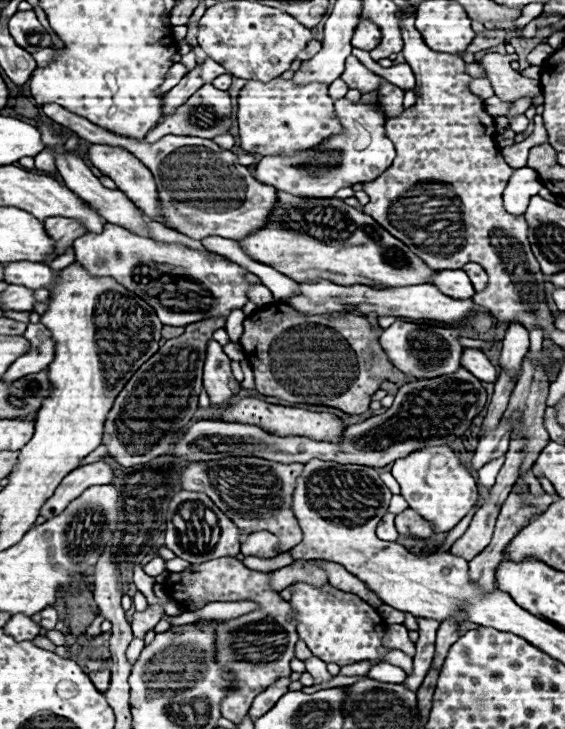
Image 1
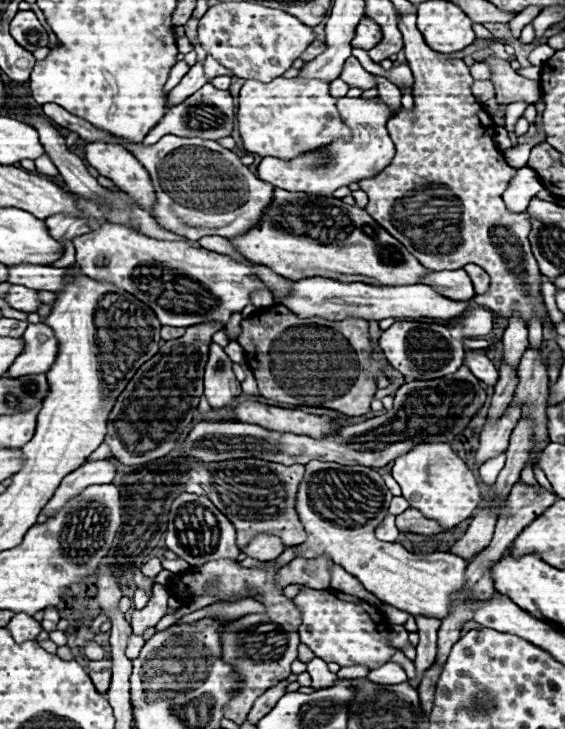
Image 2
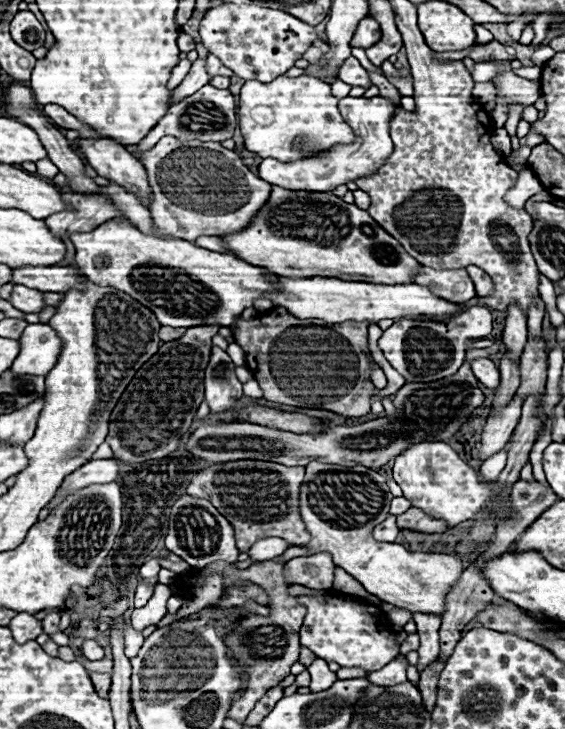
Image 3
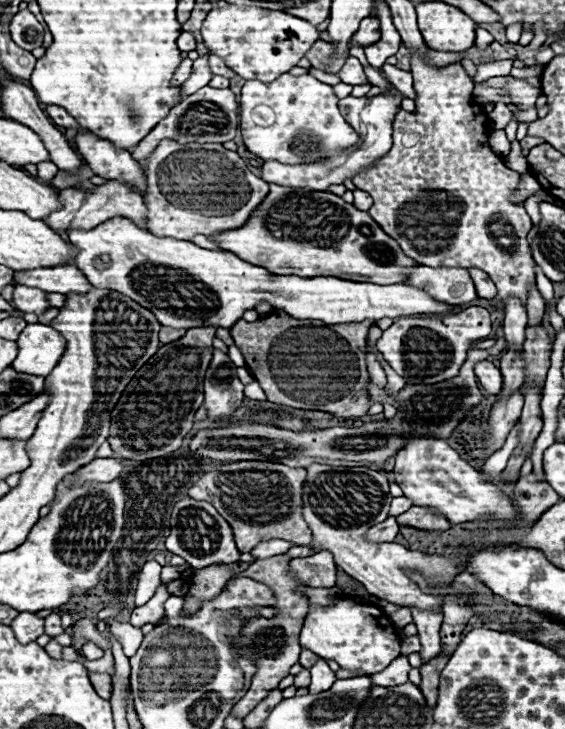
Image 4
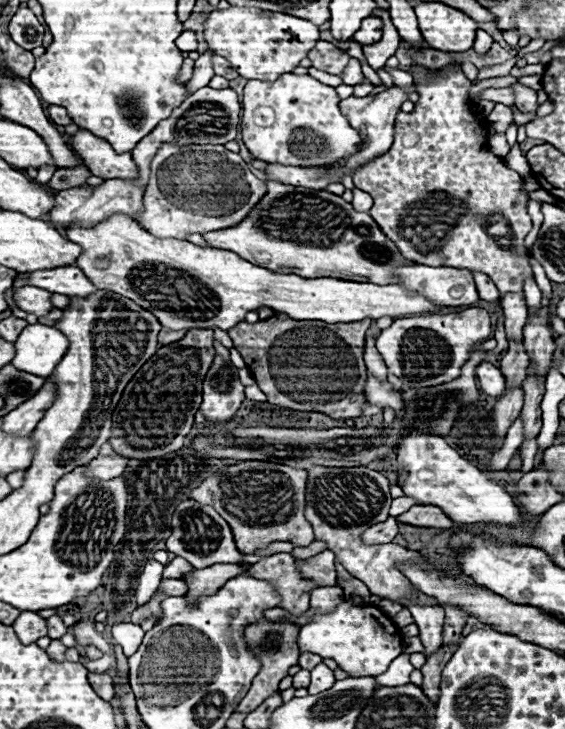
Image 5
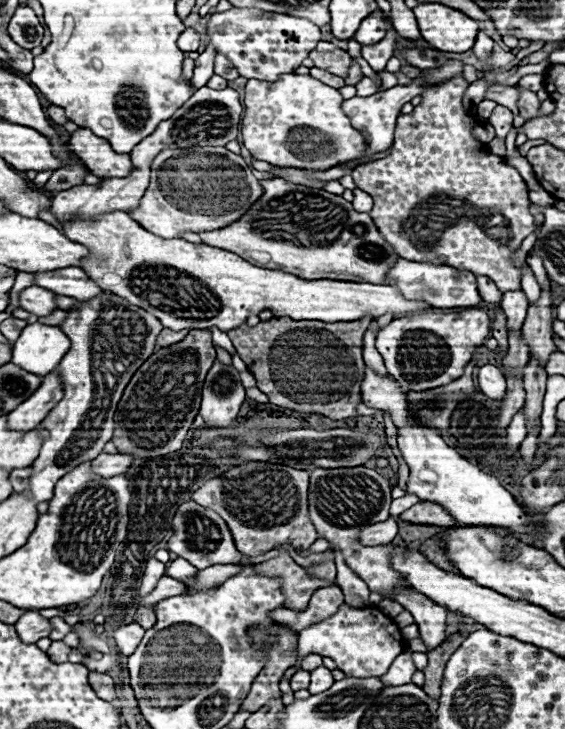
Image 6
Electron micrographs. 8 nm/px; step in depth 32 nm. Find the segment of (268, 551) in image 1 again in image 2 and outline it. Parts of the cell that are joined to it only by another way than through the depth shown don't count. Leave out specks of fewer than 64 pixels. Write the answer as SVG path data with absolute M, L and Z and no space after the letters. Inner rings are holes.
M268 534L256 536L256 538L244 548L244 554L246 554L246 556L256 558L256 560L262 560L262 562L274 560L274 558L278 558L282 552L284 552L282 540L276 538L276 536L268 536Z

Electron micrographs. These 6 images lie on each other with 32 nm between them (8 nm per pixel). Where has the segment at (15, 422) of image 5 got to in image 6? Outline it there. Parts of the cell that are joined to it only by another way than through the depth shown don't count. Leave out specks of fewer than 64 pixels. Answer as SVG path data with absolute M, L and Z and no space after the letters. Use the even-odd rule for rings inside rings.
M52 370L42 378L40 388L8 414L8 426L20 432L34 430L42 422L42 418L46 418L46 414L56 406L56 402L60 402L60 398L62 380L58 378L58 370Z

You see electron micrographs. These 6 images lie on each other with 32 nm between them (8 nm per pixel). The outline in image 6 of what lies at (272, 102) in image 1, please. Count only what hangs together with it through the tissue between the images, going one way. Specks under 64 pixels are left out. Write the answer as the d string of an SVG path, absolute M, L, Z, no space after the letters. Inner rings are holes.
M282 74L278 82L248 80L244 98L242 136L254 160L272 166L298 166L304 170L328 170L346 164L366 152L366 138L354 130L342 110L344 98L332 86L308 74Z

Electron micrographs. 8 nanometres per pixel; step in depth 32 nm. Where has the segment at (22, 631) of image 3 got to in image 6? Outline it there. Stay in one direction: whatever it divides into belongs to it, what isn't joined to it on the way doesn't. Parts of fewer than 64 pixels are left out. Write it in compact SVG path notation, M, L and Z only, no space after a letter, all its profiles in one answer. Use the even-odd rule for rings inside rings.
M26 612L14 626L20 640L26 644L36 644L40 638L50 636L50 620L40 616L40 612Z

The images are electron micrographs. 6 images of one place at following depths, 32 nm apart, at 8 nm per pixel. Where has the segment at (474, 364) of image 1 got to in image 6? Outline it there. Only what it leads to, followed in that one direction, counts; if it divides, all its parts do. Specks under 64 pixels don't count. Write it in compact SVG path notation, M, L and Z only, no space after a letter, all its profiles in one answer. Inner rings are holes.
M486 364L478 372L478 388L482 394L486 394L492 400L502 400L506 394L506 380L502 376L502 370Z

